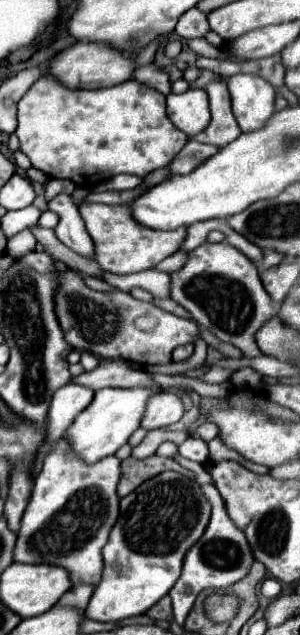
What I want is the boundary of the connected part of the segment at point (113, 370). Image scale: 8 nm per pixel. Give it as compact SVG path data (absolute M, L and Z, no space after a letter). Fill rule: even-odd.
M116 362L100 364L98 368L74 378L74 382L88 386L94 392L102 388L150 388L156 392L162 390L162 386L152 378L150 372L134 368L130 364L116 364Z

